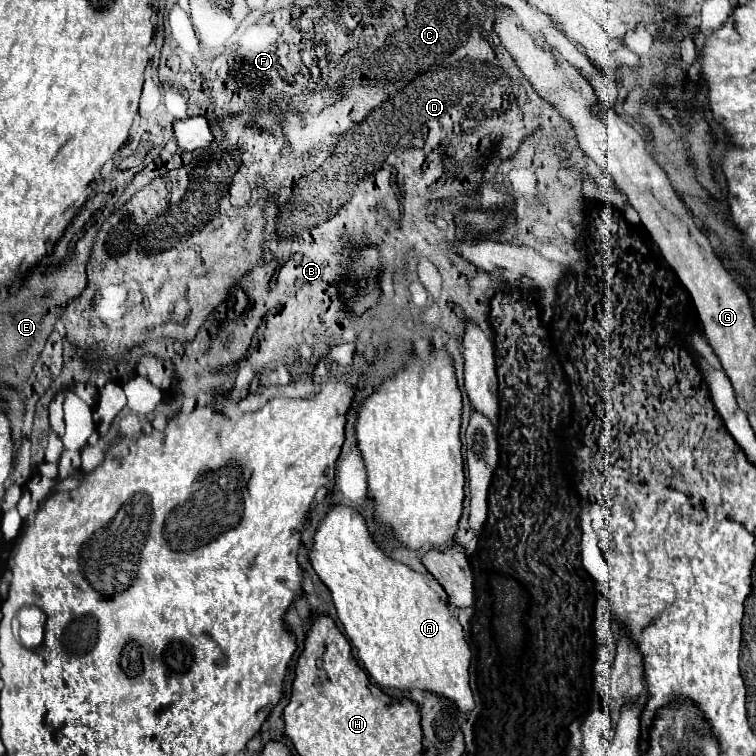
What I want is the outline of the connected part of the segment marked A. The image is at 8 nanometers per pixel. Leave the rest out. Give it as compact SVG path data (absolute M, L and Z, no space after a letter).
M337 505L327 513L315 533L315 543L309 557L315 573L331 591L337 617L343 623L347 637L357 647L357 655L373 683L381 689L397 689L401 693L409 693L413 687L421 689L449 701L461 717L467 717L473 709L467 671L471 649L463 637L459 621L455 619L455 611L447 607L441 585L437 585L429 573L417 573L401 563L395 563L391 557L385 557L379 545L371 539L365 519L355 509L345 505Z

